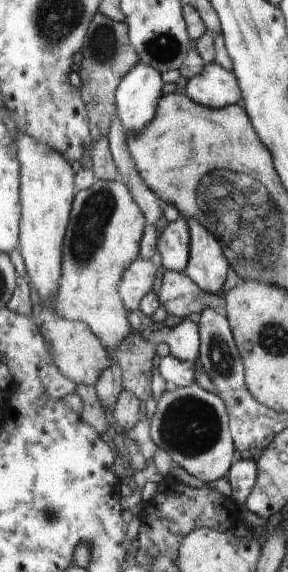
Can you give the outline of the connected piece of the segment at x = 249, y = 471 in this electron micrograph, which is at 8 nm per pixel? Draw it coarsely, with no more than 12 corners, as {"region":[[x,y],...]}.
{"region":[[241,459],[228,474],[231,497],[239,506],[255,489],[258,465]]}

